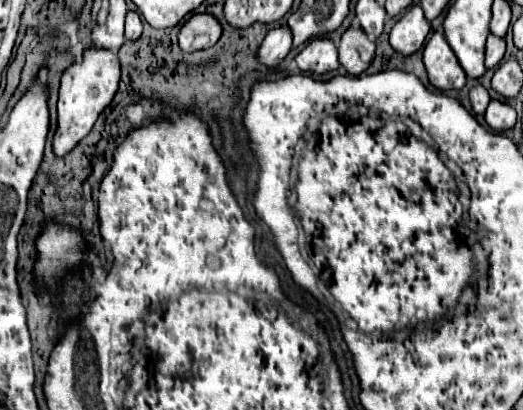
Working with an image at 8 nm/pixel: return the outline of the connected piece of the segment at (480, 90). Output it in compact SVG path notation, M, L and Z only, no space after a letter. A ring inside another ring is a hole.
M476 85L470 89L470 101L472 101L472 109L474 113L484 113L486 107L488 107L488 101L490 101L490 95L486 91L484 85Z

